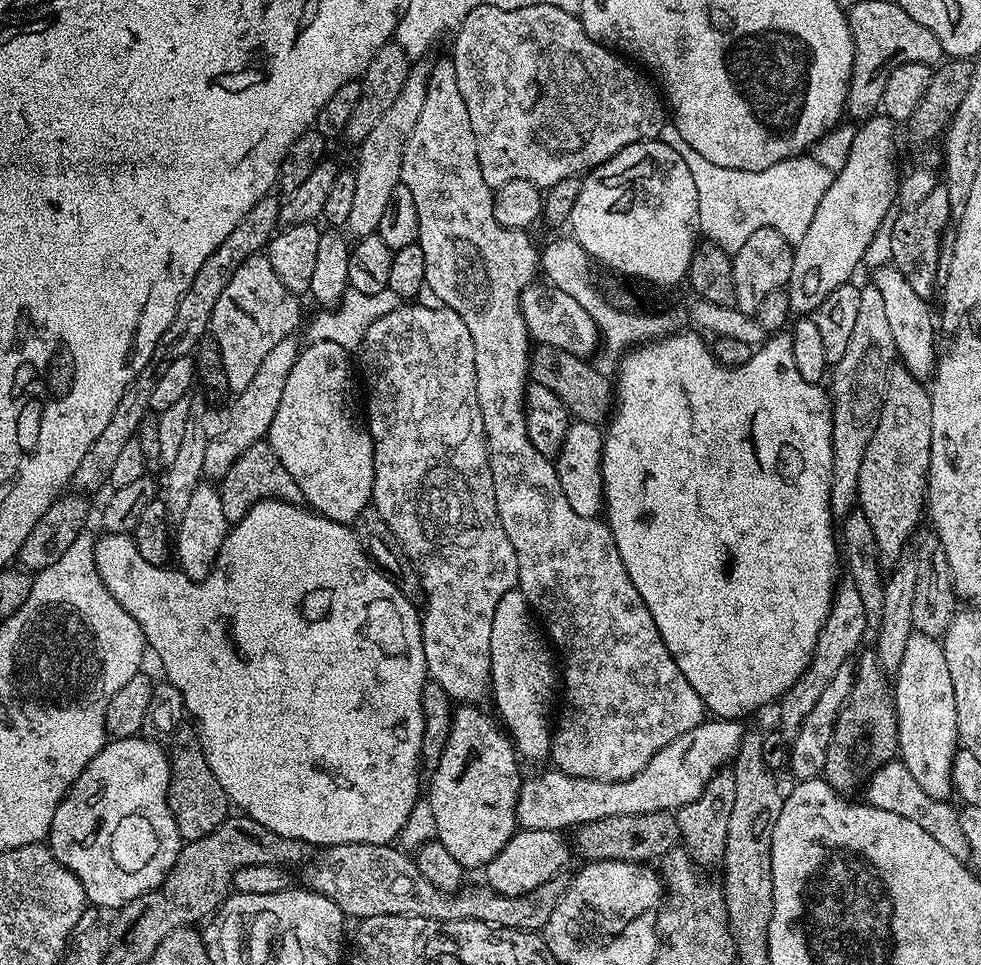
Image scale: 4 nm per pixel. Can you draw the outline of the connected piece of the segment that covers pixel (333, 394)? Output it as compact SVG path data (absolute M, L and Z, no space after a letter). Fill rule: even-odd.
M318 342L317 344L309 343L307 347L301 351L300 357L294 362L294 370L290 370L290 378L286 378L286 390L282 390L282 402L278 402L278 414L274 414L274 422L270 426L266 443L274 450L274 454L278 454L278 462L282 462L282 466L286 466L286 470L290 474L290 478L294 478L294 482L298 482L298 490L302 490L304 500L307 507L313 512L320 513L321 516L330 518L339 524L349 526L355 525L356 519L362 514L362 510L369 507L372 499L372 483L374 482L374 446L372 439L368 433L368 425L365 417L362 415L362 404L356 401L356 384L358 388L358 380L352 377L352 364L354 368L354 360L350 357L349 349L344 348L338 342Z

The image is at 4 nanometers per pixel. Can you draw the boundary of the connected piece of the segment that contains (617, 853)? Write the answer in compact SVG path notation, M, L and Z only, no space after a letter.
M671 811L650 814L618 814L610 818L598 818L598 822L586 822L575 829L570 844L581 856L581 861L617 860L618 862L656 862L681 843L675 815Z

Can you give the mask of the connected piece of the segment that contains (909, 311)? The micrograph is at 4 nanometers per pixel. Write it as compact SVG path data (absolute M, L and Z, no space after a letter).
M885 266L875 269L874 286L878 290L878 294L882 294L882 302L886 306L886 319L890 321L890 334L894 334L894 346L899 363L903 364L906 370L910 370L910 374L914 374L914 378L925 382L931 381L936 375L936 357L938 355L938 328L934 323L934 312L930 307L929 301L918 298L918 293L910 287L910 282L906 282L906 278L902 278L902 274L891 266Z

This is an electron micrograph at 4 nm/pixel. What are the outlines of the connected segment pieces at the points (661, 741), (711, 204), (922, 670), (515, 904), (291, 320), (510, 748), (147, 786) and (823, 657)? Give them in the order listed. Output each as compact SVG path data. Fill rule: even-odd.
M444 58L435 65L431 65L428 74L428 85L426 86L426 102L422 106L422 115L406 142L406 150L402 154L402 166L400 167L400 183L410 190L414 198L414 210L418 210L418 230L420 239L418 241L422 254L426 257L426 278L424 279L427 291L437 296L439 303L445 308L454 310L462 322L466 322L466 330L470 330L470 338L474 338L474 370L476 371L476 389L478 390L478 406L482 410L482 422L484 433L488 443L488 465L492 471L494 482L494 502L498 506L498 518L502 518L502 530L506 530L506 538L510 538L510 546L514 546L518 558L518 585L519 591L524 593L528 604L532 607L537 617L544 616L543 623L546 625L546 636L549 641L564 655L562 660L562 700L564 705L559 705L558 715L554 720L554 731L552 733L552 750L550 760L553 760L559 771L571 776L582 778L594 778L602 782L618 782L628 780L642 766L662 750L674 738L686 734L686 730L694 730L706 718L706 709L702 698L698 698L698 690L686 682L686 674L678 670L678 662L666 650L662 642L662 634L658 634L658 626L654 626L654 618L650 618L650 610L646 610L646 602L642 602L642 594L638 594L634 582L630 582L630 574L626 574L626 566L622 566L622 554L618 554L618 546L614 546L614 534L609 530L607 523L600 518L582 518L582 514L576 514L570 502L566 502L566 494L562 494L562 486L558 482L555 463L549 457L543 456L536 449L534 442L530 442L530 434L526 430L526 414L524 413L524 393L528 391L530 383L530 337L528 327L524 321L524 315L520 309L520 296L537 279L541 271L541 249L536 248L534 241L528 237L529 233L522 228L503 228L494 218L494 190L482 178L482 166L478 166L478 146L474 138L474 126L470 126L470 113L466 110L466 102L462 102L462 90L458 90L458 74L454 74L454 62L450 58Z
M671 122L664 123L658 138L666 146L678 150L678 154L682 154L682 162L690 166L690 174L694 174L694 187L698 189L696 222L699 231L703 235L705 232L711 243L722 246L722 250L730 254L736 253L754 230L763 228L778 230L790 245L802 242L810 227L810 218L814 218L814 210L818 210L822 194L830 190L834 175L833 169L808 156L812 154L780 160L766 170L730 170L726 166L714 166L714 162L702 158L702 154L682 138Z
M913 631L912 637L906 642L906 651L902 654L902 666L898 666L894 674L894 695L898 714L899 763L904 764L910 774L914 774L918 786L922 786L922 790L930 794L930 798L948 800L954 792L952 763L958 751L960 735L954 710L954 682L950 682L950 669L946 667L944 645L937 637Z
M329 844L317 852L320 853L316 857L313 855L303 865L305 880L303 883L311 891L321 892L326 898L335 902L344 911L345 917L356 916L357 921L371 916L417 916L431 920L477 920L483 924L494 924L497 928L540 932L550 922L554 906L562 902L570 883L569 877L561 874L550 878L550 882L542 882L542 886L534 886L534 890L517 896L498 894L484 882L472 885L469 883L467 886L457 888L455 892L444 892L438 886L433 886L427 878L422 878L415 859L407 851L392 844Z
M267 255L251 256L242 262L242 266L238 266L234 278L226 282L226 290L222 290L222 294L218 294L218 302L214 302L210 325L211 339L216 339L213 340L214 346L222 354L229 393L246 390L254 374L258 374L258 366L262 366L266 354L270 354L278 342L297 331L300 300L297 293L282 286L282 278L274 274L274 266L270 266Z
M460 706L455 709L442 758L438 766L431 769L432 785L426 788L430 810L434 810L436 839L442 842L442 846L446 846L446 850L450 850L450 854L454 854L454 858L458 858L466 870L483 869L518 830L516 802L522 783L521 761L511 739L502 731L497 717L487 716L482 709L480 706Z
M144 734L109 739L105 743L103 750L98 754L94 754L90 766L86 766L86 770L82 770L82 774L78 774L78 778L70 786L68 793L62 798L58 810L54 810L54 822L48 831L46 843L49 850L54 854L54 858L58 858L58 862L62 862L62 866L69 868L78 878L78 882L82 882L82 890L86 894L89 905L95 906L97 904L100 908L119 910L134 898L138 898L142 894L153 892L156 888L159 888L160 884L167 878L168 873L172 871L174 862L180 853L182 841L178 834L178 826L170 814L170 806L168 805L169 786L170 766L168 765L168 754L165 745Z
M851 582L837 583L832 593L830 614L822 626L822 634L818 634L814 654L810 658L806 670L798 678L798 682L794 682L794 686L790 690L786 690L778 701L778 709L780 708L778 728L785 737L795 736L796 731L802 726L802 722L806 722L806 714L810 714L810 710L818 702L822 690L826 690L826 686L830 686L834 674L838 674L839 668L843 664L849 663L857 655L858 649L861 647L861 645L859 646L860 639L863 638L864 631L869 631L869 628L866 609L862 606L862 598L858 594L858 590Z

